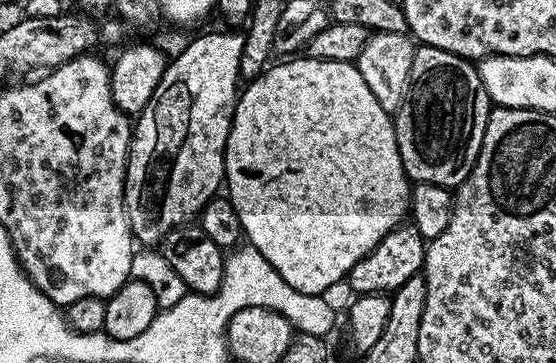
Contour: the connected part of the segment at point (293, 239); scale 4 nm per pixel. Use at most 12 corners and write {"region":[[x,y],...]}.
{"region":[[294,56],[235,101],[245,241],[325,295],[412,183],[353,62]]}

